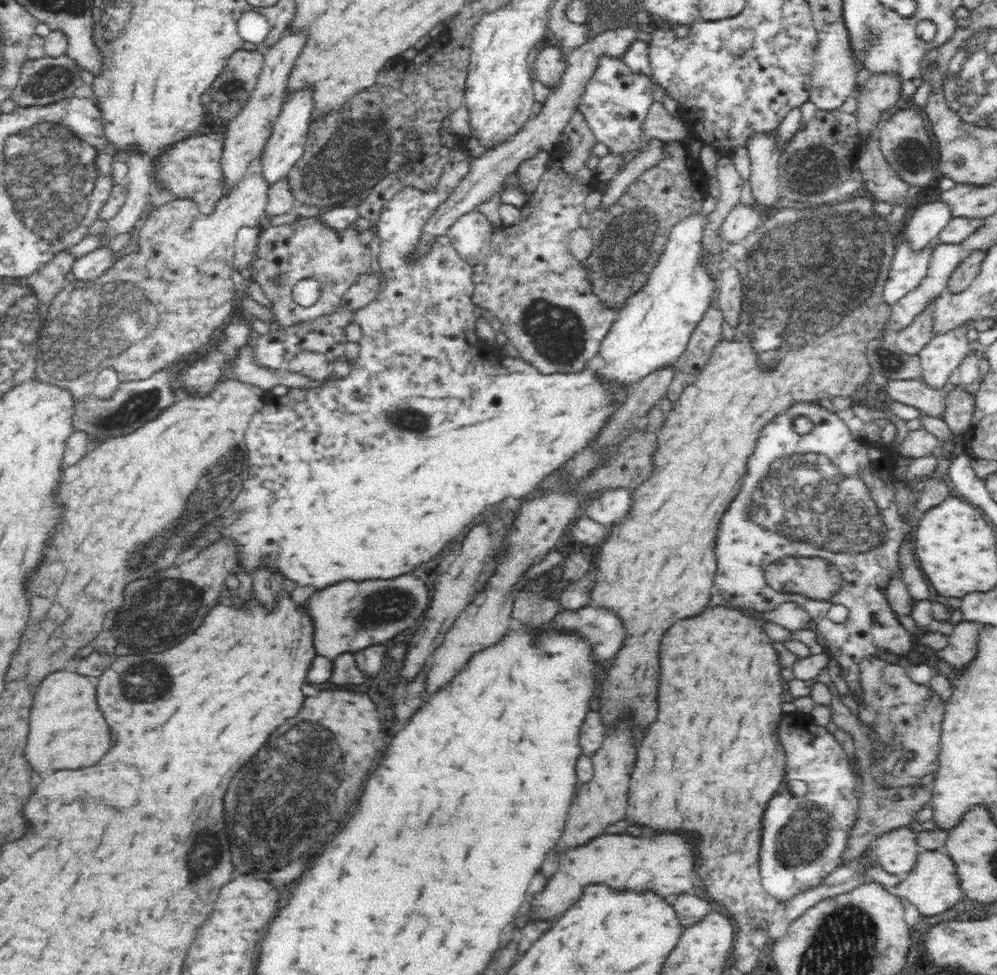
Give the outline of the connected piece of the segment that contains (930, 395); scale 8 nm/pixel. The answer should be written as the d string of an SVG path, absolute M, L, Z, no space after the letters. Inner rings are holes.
M924 378L912 380L888 379L884 386L890 399L916 407L923 414L941 418L946 414L946 398L952 390L950 383L943 387L932 387Z

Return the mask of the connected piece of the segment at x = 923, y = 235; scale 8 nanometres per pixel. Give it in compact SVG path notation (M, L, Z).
M944 199L917 204L912 210L905 234L915 250L928 246L932 239L938 238L954 218L950 203Z

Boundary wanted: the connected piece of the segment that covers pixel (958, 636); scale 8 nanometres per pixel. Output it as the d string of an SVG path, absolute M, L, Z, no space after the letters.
M963 621L957 626L957 631L947 637L947 645L937 651L944 662L954 666L957 673L966 670L978 654L980 627L979 623Z

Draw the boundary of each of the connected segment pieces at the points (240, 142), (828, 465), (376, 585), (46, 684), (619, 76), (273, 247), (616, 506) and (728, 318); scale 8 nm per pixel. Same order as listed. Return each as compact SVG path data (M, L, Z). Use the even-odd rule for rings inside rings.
M286 29L279 39L269 47L263 49L263 67L258 77L258 82L250 98L243 104L240 112L230 122L225 132L224 152L222 152L222 169L228 177L228 188L238 184L249 170L250 163L262 155L274 130L274 123L282 112L288 88L288 75L292 72L292 66L298 58L298 54L304 50L308 40L306 29Z
M794 404L784 414L778 415L776 420L768 424L768 428L762 428L758 446L753 456L750 456L744 486L722 518L722 528L716 544L716 586L720 588L722 596L730 604L752 606L752 609L758 612L772 610L760 608L760 594L770 594L772 600L803 605L813 617L813 632L819 633L825 640L825 644L830 646L827 652L842 670L848 668L848 674L852 674L850 670L854 670L854 666L859 664L866 654L888 652L896 660L910 660L908 654L919 651L920 648L915 644L915 640L912 640L912 634L900 624L898 616L892 611L886 592L890 578L894 574L900 575L900 550L902 544L910 538L912 530L908 522L908 513L902 513L898 507L898 486L913 491L917 480L929 478L938 470L939 459L931 453L922 458L912 457L902 478L896 478L896 459L889 447L874 448L874 443L868 439L864 441L854 438L854 434L838 414L829 412L818 404ZM798 416L805 416L810 420L812 428L807 433L798 434L794 430L794 420ZM790 556L828 558L833 568L838 568L838 574L842 577L840 590L830 598L820 600L792 593L774 598L776 594L770 590L771 586L768 586L765 580L765 569L776 560L784 560ZM834 604L844 605L849 610L848 617L842 624L834 623L828 618L828 611Z
M412 574L396 576L394 580L342 580L326 590L312 594L310 608L316 620L316 652L334 660L342 653L354 653L363 648L379 645L406 628L414 628L423 619L430 604L428 586ZM360 596L360 600L358 600Z
M70 668L42 680L30 714L26 756L38 774L46 768L82 768L104 758L112 748L112 730L98 705L97 683L91 676Z
M602 58L578 108L586 115L586 121L598 142L608 146L612 153L628 153L640 148L642 144L642 123L652 105L651 77L632 72L623 60Z
M300 217L298 222L272 226L259 233L258 242L250 262L252 280L258 283L268 302L270 312L280 326L307 321L322 315L329 315L339 305L346 289L370 268L372 254L370 247L362 244L360 230L356 226L344 228L338 232L323 226L317 218ZM274 274L280 274L282 284L274 283ZM300 280L316 280L320 285L320 296L310 306L298 304L292 296L292 290Z
M629 489L610 490L590 500L590 504L584 508L584 514L607 526L616 526L628 518L632 504L634 497Z
M729 265L722 267L718 276L718 289L715 297L716 307L722 310L724 320L732 327L738 324L741 313L741 294L742 294L742 280L738 271Z

